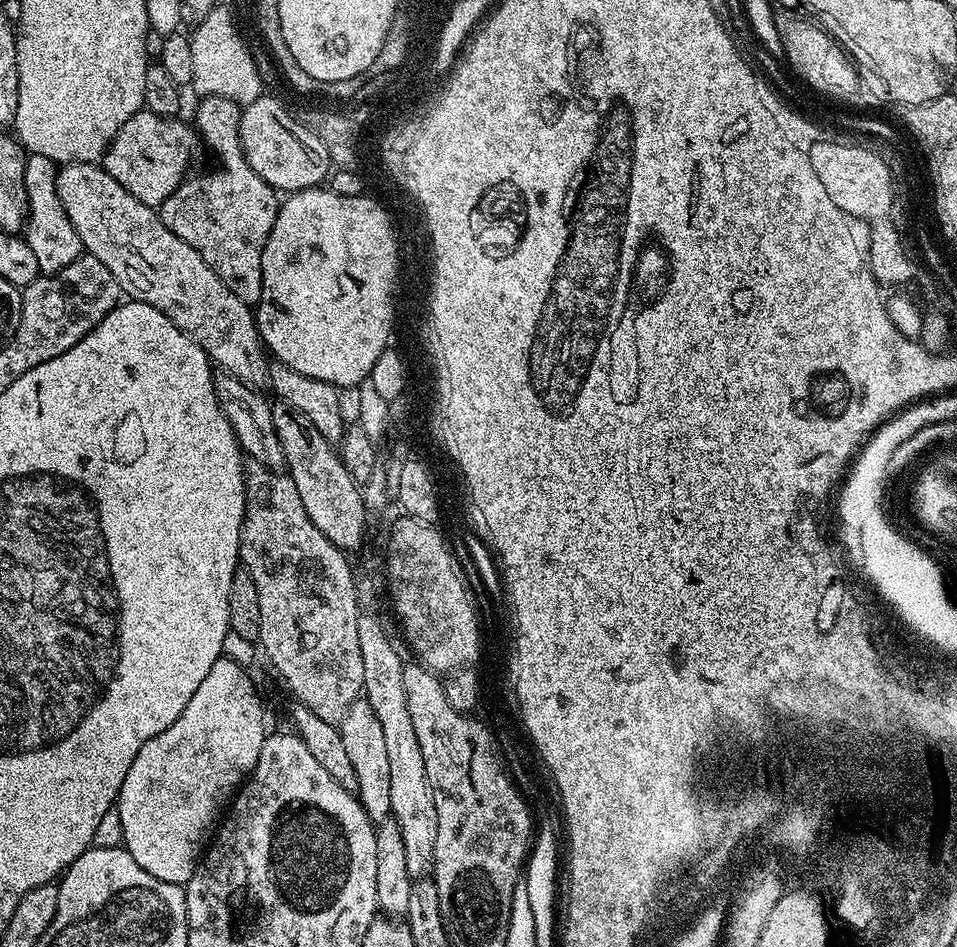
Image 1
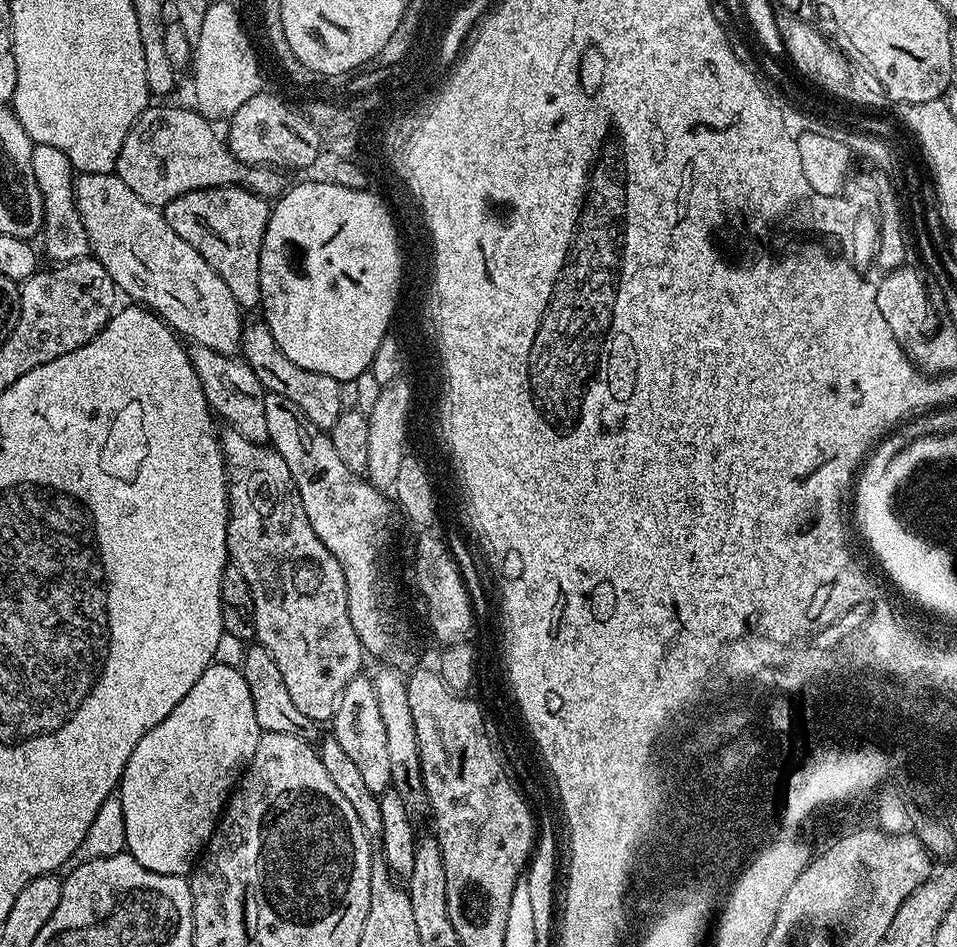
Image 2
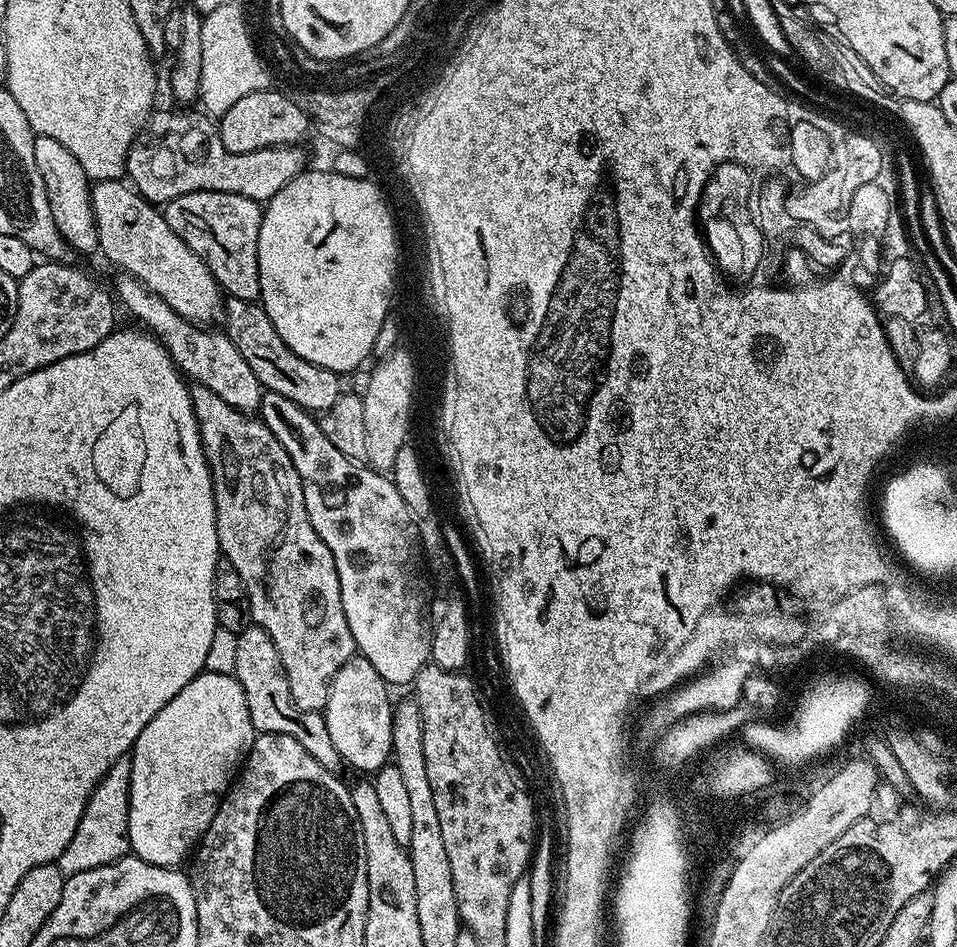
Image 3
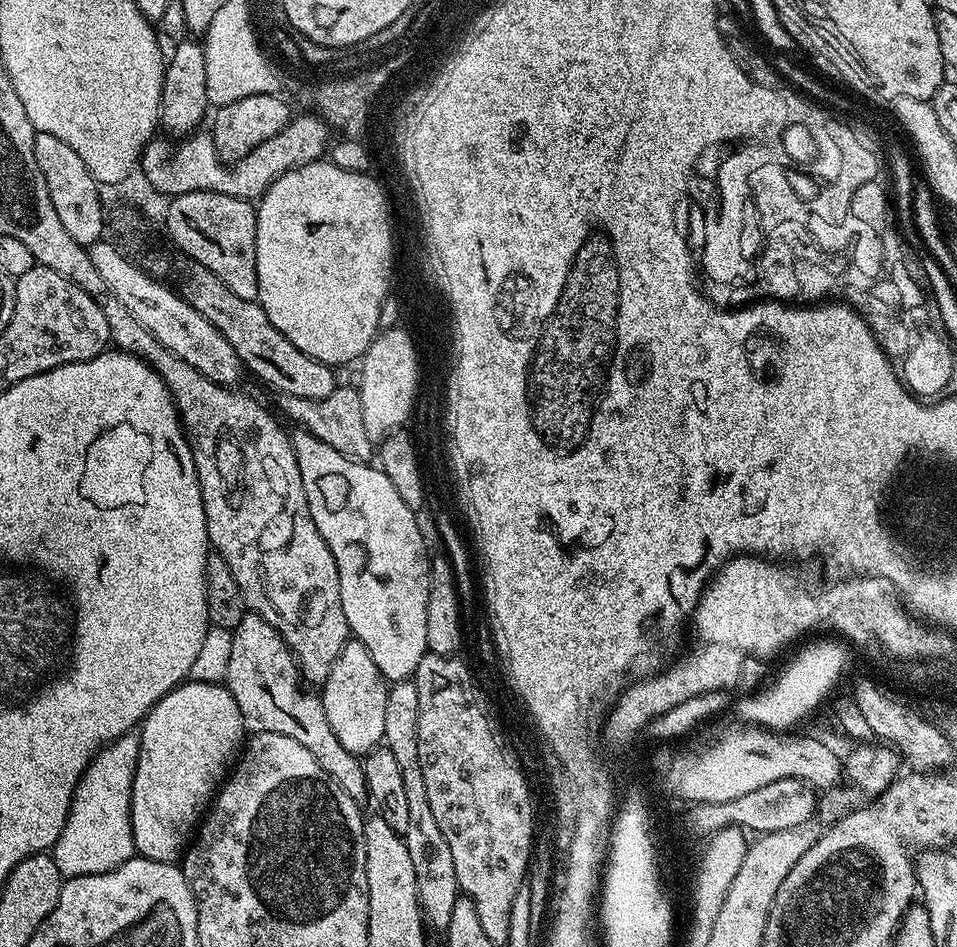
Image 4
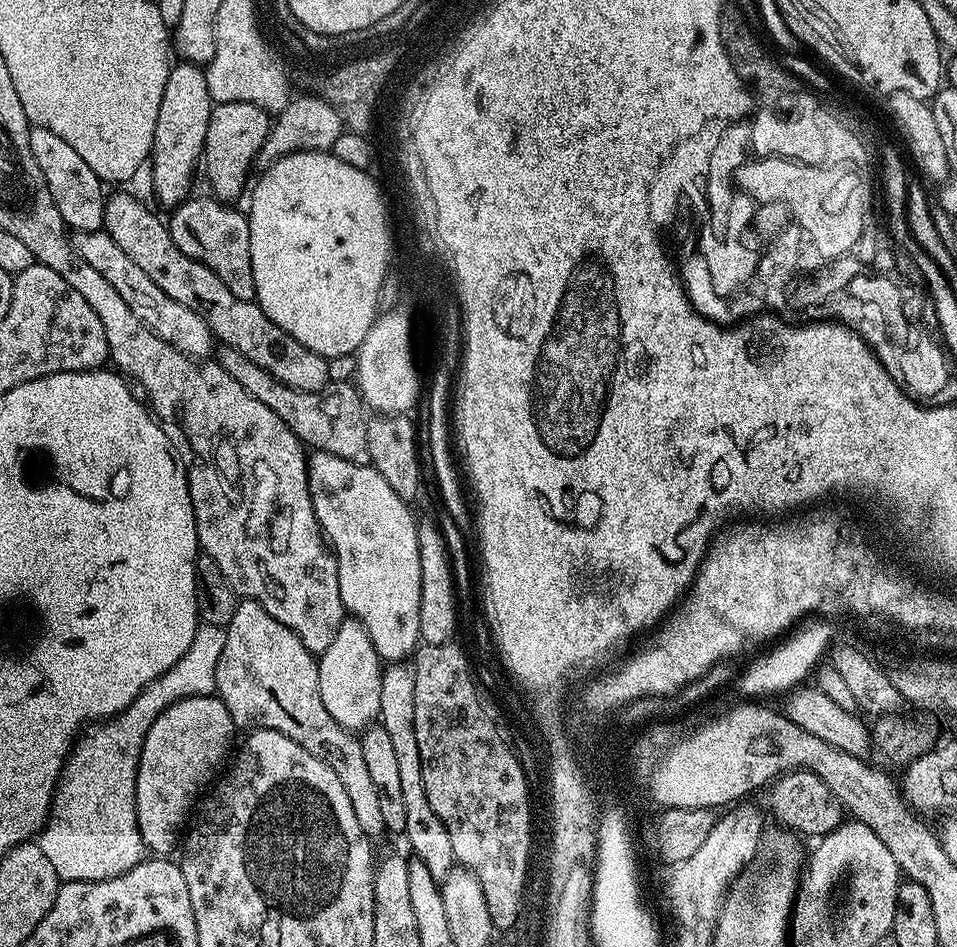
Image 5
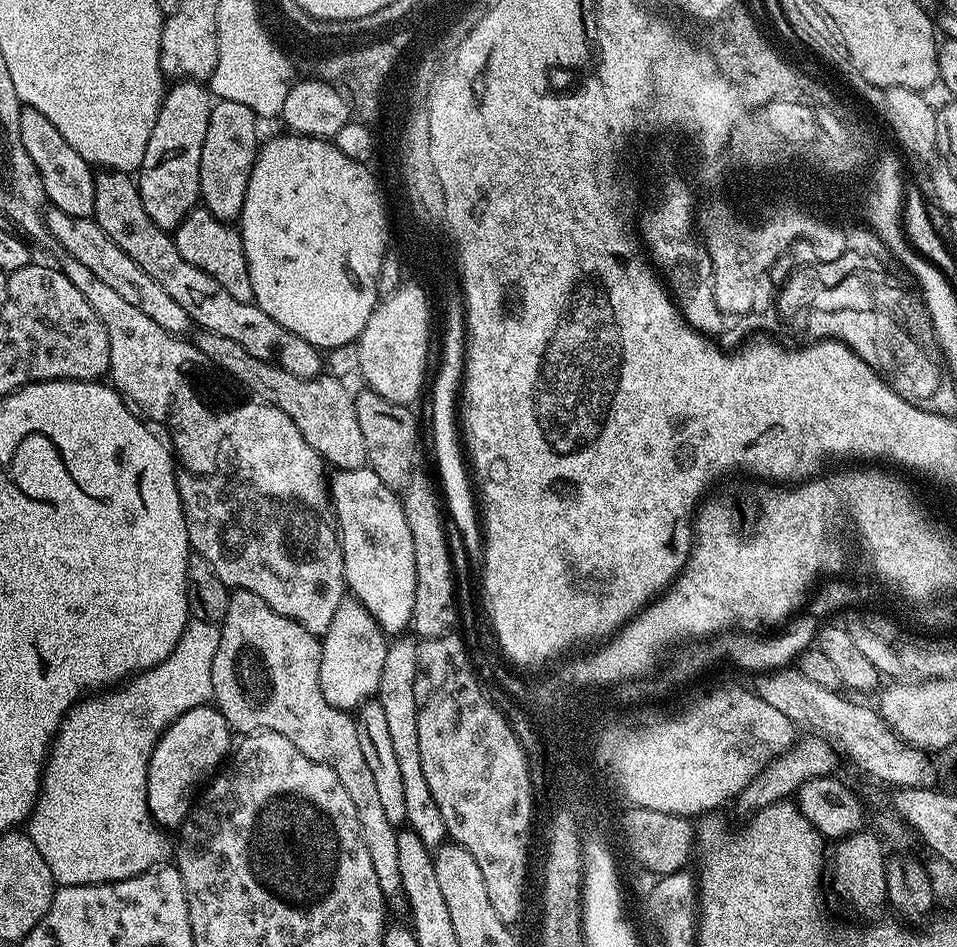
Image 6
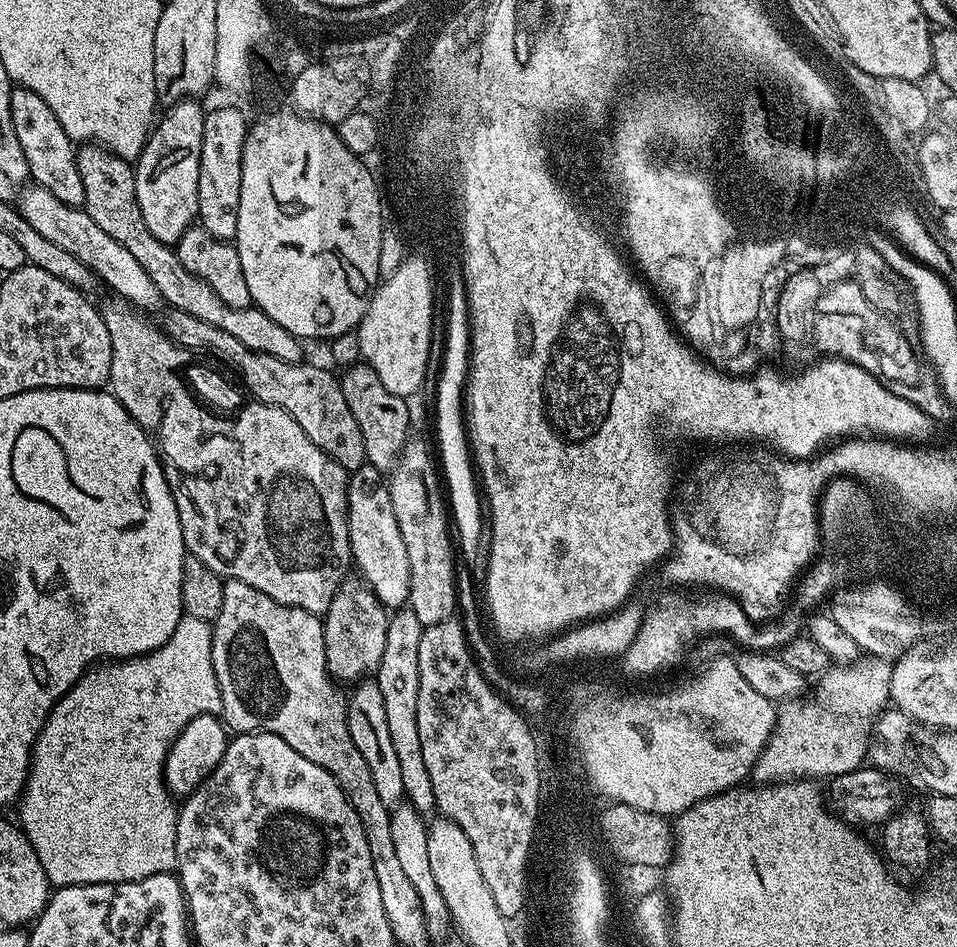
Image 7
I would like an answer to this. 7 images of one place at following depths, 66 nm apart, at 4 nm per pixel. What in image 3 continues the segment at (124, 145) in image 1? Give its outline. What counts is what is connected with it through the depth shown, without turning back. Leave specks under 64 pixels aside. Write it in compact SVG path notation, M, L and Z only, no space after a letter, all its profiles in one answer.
M200 110L180 111L184 112L153 111L148 117L144 131L136 136L135 142L128 151L127 179L131 187L135 188L150 204L163 206L182 194L195 192L242 194L242 198L267 202L270 198L274 198L274 194L278 194L278 190L282 190L282 186L286 186L286 182L298 178L298 174L302 174L309 167L308 156L303 152L300 144L280 144L276 148L250 150L246 154L228 152L226 146L222 146L217 121L211 115Z

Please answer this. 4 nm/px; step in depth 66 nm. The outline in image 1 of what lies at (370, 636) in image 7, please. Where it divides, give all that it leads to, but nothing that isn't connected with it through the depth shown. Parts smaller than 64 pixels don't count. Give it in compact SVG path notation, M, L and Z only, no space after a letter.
M366 699L355 700L348 708L348 713L338 725L342 734L342 742L354 765L354 774L358 778L360 791L358 799L364 813L373 822L389 819L392 815L390 806L390 757L386 755L386 741L382 734L382 726L374 710L370 710L370 702Z

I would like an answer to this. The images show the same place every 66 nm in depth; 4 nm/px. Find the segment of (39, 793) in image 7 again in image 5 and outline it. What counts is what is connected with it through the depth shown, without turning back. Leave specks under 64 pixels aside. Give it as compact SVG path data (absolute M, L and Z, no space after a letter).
M201 623L194 634L194 642L190 642L190 650L182 654L182 658L178 658L178 662L174 662L174 666L170 666L166 674L150 682L150 686L146 686L146 690L142 690L142 694L138 694L138 698L130 702L125 712L103 722L93 723L77 739L72 751L68 753L68 761L64 763L64 773L56 783L52 809L48 811L48 820L38 837L42 854L46 854L46 859L50 866L54 866L54 874L58 874L60 881L118 878L118 874L134 870L134 866L146 859L146 847L138 828L136 813L136 775L144 739L150 726L154 726L156 719L174 702L191 696L211 696L215 693L216 663L218 658L222 658L222 646L226 646L224 629Z

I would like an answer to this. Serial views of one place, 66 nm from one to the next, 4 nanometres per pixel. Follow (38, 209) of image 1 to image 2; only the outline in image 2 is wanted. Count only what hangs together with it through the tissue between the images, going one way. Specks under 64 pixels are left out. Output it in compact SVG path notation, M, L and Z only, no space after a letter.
M33 144L30 166L34 166L34 182L38 182L38 190L42 194L42 241L44 240L45 254L52 259L53 265L81 260L89 255L90 249L86 238L86 226L82 226L82 218L76 205L76 182L70 158L66 158L66 154L62 154L62 150L57 150L54 146Z

